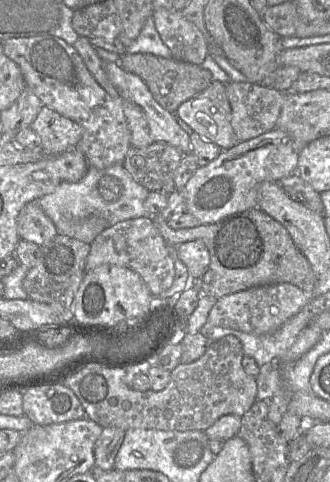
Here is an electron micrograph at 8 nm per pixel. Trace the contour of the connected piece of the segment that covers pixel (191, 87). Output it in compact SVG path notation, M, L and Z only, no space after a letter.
M127 54L120 58L121 67L140 77L148 87L155 101L166 111L175 114L178 107L205 90L214 80L209 70L201 65L166 59L152 54Z

